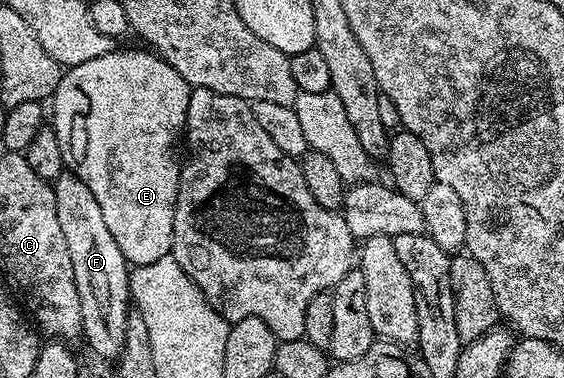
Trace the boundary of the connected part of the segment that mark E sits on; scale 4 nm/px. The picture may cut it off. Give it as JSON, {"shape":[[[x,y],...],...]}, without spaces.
{"shape":[[[112,49],[105,53],[105,57],[93,57],[93,61],[85,61],[85,65],[77,65],[70,68],[64,74],[63,80],[57,85],[53,96],[55,103],[55,136],[61,141],[61,153],[63,154],[63,166],[70,174],[81,177],[85,185],[89,185],[93,197],[97,197],[97,205],[101,205],[101,213],[105,216],[105,226],[109,233],[113,233],[113,241],[117,241],[117,249],[126,257],[128,264],[140,267],[149,265],[152,261],[161,261],[161,257],[171,254],[173,245],[173,213],[177,205],[177,189],[179,188],[179,168],[181,159],[175,156],[175,146],[180,146],[181,136],[184,134],[187,125],[187,110],[189,109],[189,97],[192,93],[191,86],[157,53],[150,50],[143,51],[119,51]]]}

